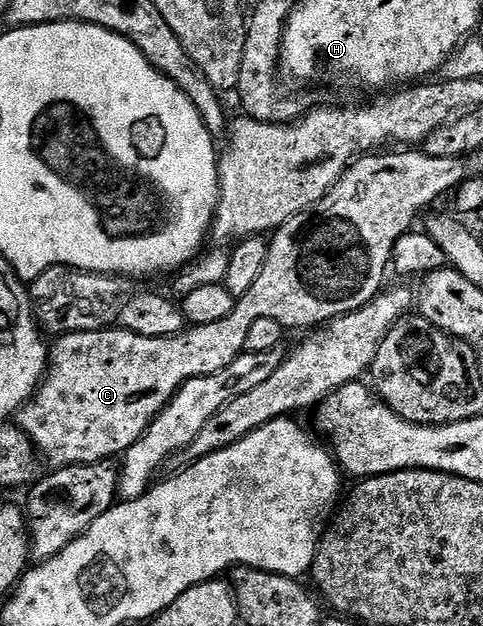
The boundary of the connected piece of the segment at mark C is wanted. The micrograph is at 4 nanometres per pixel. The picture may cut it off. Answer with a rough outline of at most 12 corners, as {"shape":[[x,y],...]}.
{"shape":[[459,156],[353,159],[271,233],[222,322],[55,337],[19,428],[53,469],[123,457],[258,318],[358,311]]}

